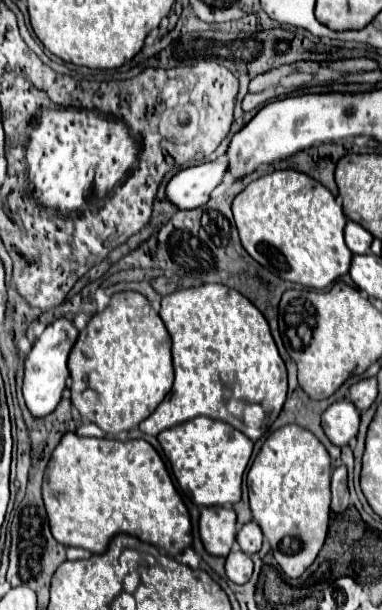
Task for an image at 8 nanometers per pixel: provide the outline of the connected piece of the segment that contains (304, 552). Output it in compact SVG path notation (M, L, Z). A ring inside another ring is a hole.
M286 425L270 433L256 455L246 483L250 491L250 509L264 537L270 541L274 559L288 577L298 577L314 563L324 545L330 515L330 455L326 447L304 427ZM294 537L302 543L298 553L282 553L280 541Z

